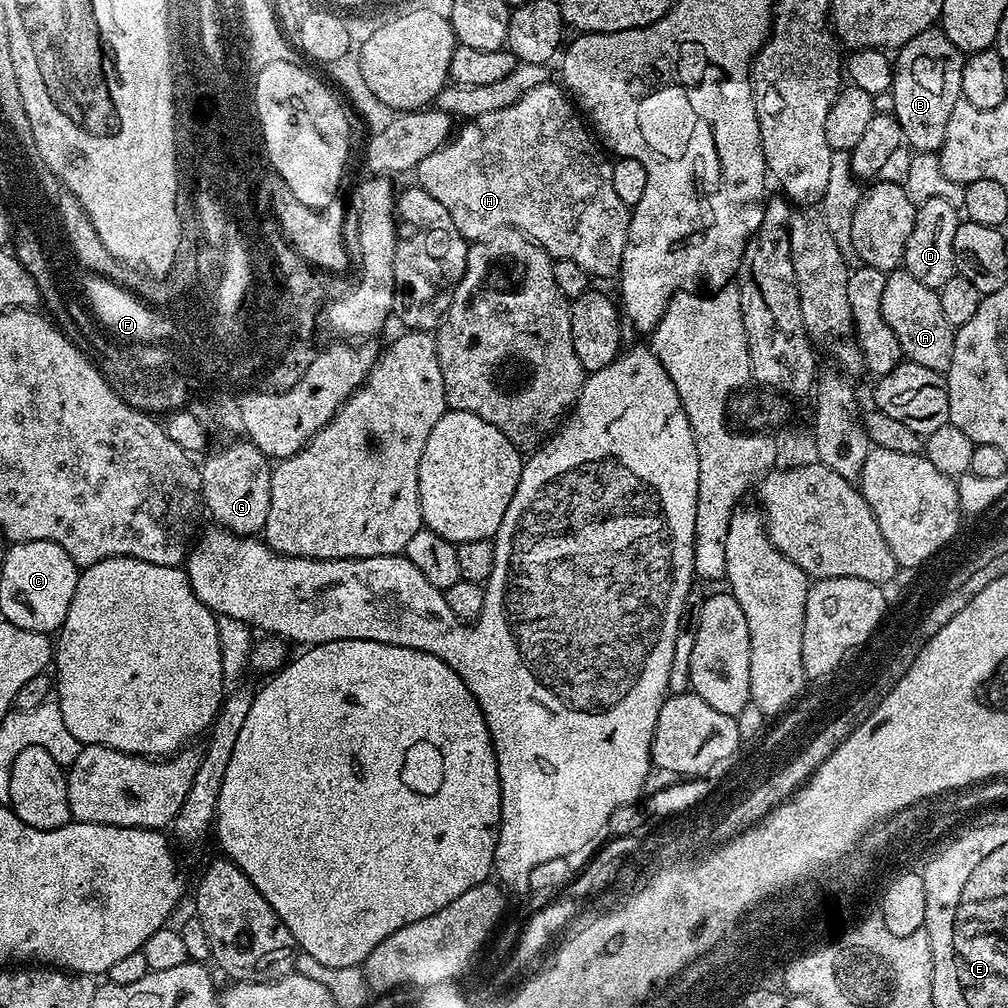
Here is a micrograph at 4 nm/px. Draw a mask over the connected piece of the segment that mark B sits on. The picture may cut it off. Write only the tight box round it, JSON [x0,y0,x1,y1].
[890,26,965,153]

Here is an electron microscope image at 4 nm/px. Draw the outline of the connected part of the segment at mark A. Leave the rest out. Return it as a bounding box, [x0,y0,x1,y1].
[882,266,956,373]

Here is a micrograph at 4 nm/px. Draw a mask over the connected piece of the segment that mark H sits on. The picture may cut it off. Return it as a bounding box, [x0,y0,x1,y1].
[414,82,632,278]

